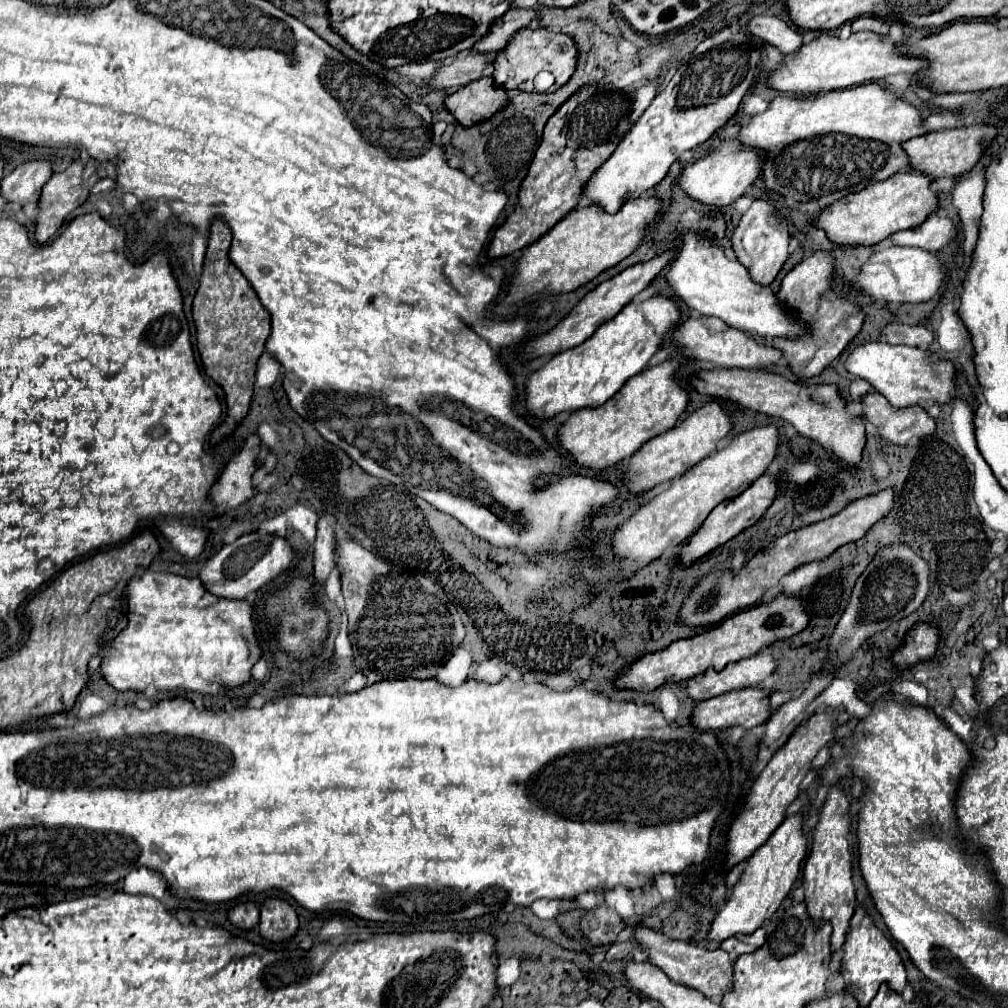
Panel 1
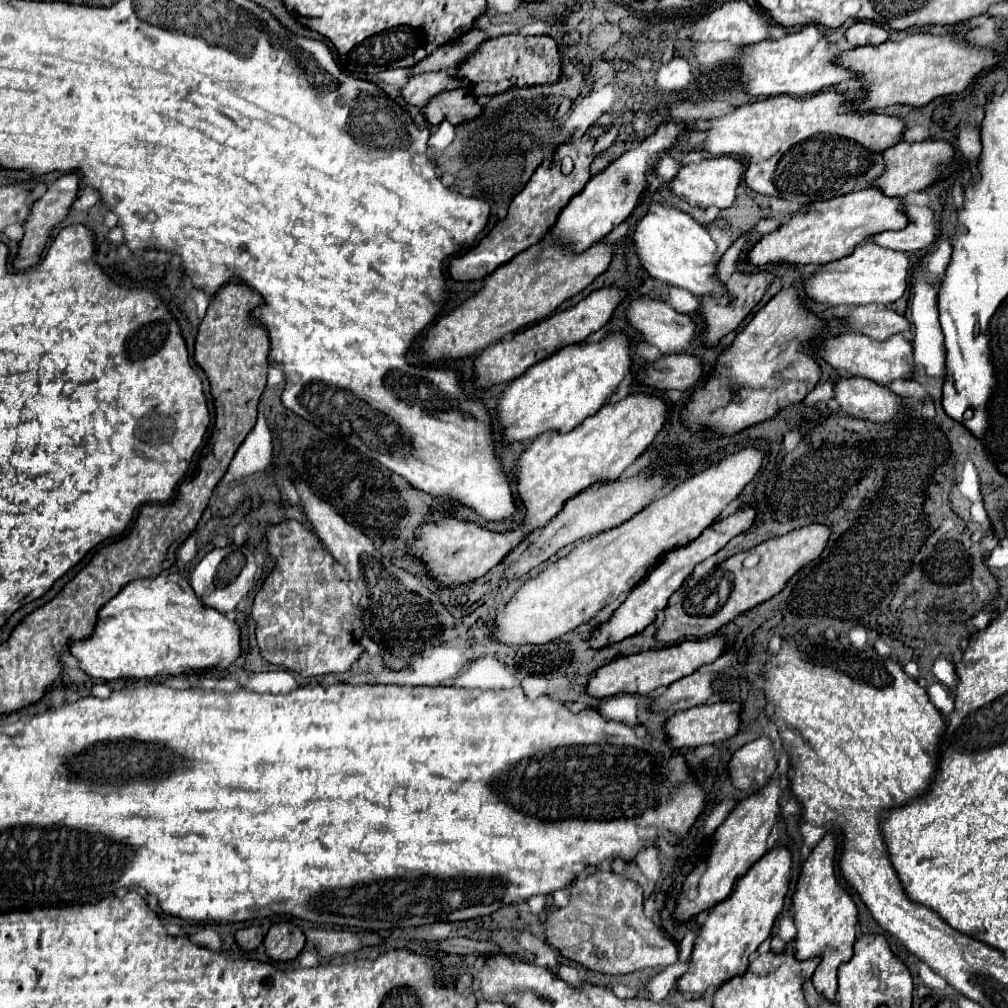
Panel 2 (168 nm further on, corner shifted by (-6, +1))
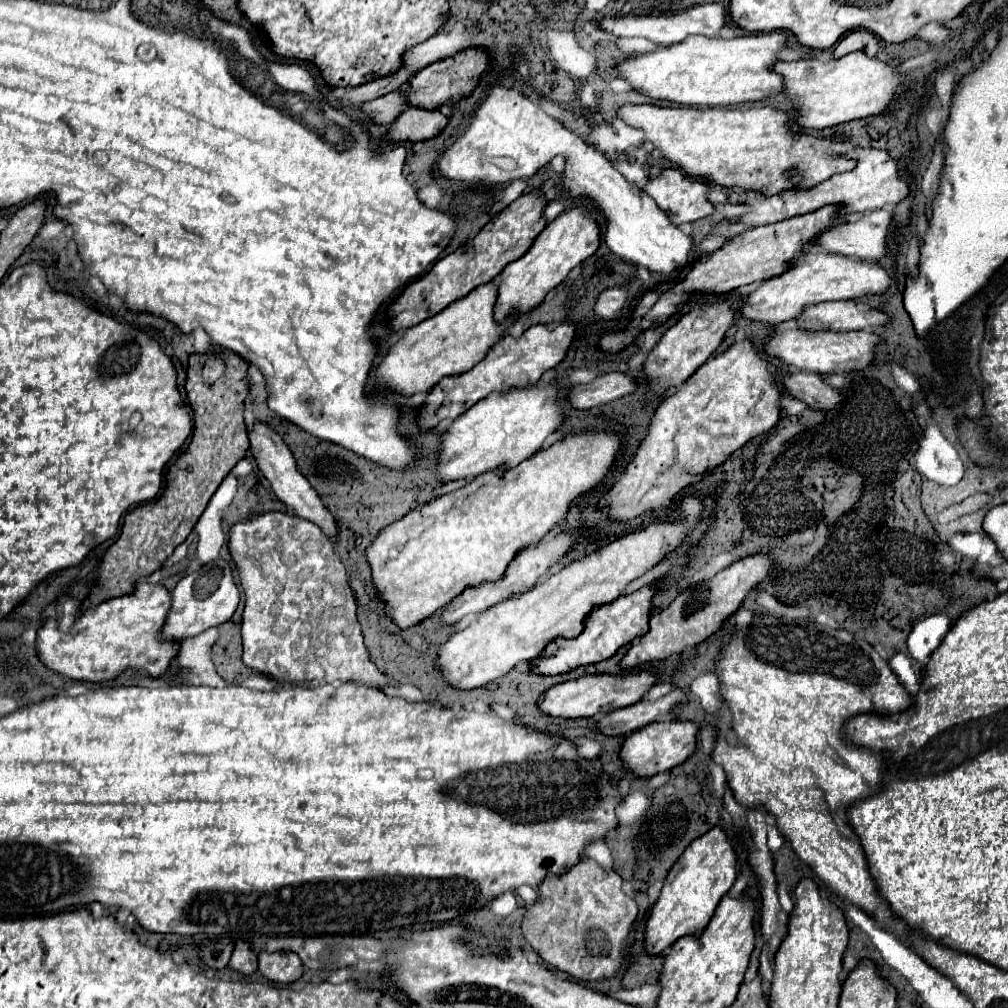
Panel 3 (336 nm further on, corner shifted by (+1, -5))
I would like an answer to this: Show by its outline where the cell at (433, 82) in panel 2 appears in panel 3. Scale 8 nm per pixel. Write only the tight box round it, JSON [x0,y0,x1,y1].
[362,89,408,123]

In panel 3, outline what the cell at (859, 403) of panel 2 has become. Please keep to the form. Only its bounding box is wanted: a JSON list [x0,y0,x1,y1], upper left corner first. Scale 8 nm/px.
[782,373,842,409]

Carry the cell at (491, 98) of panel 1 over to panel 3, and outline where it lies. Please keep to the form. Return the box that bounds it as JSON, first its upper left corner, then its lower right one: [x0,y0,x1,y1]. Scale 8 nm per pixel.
[390,107,448,141]

